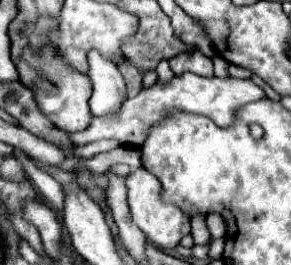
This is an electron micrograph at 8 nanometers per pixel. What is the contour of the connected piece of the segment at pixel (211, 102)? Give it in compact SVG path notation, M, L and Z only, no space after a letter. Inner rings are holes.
M184 72L180 76L174 76L170 82L156 82L154 86L142 88L134 98L128 98L122 104L122 110L114 116L114 118L94 118L90 128L86 132L76 132L76 134L68 134L76 144L88 144L94 140L118 140L124 146L134 146L140 148L150 126L154 122L158 122L162 118L164 112L170 112L172 108L180 108L186 110L190 114L202 114L208 116L210 120L214 120L218 126L228 128L230 122L234 120L234 110L254 102L254 100L262 100L266 94L252 82L252 80L240 80L240 78L204 78L198 74L190 74Z

